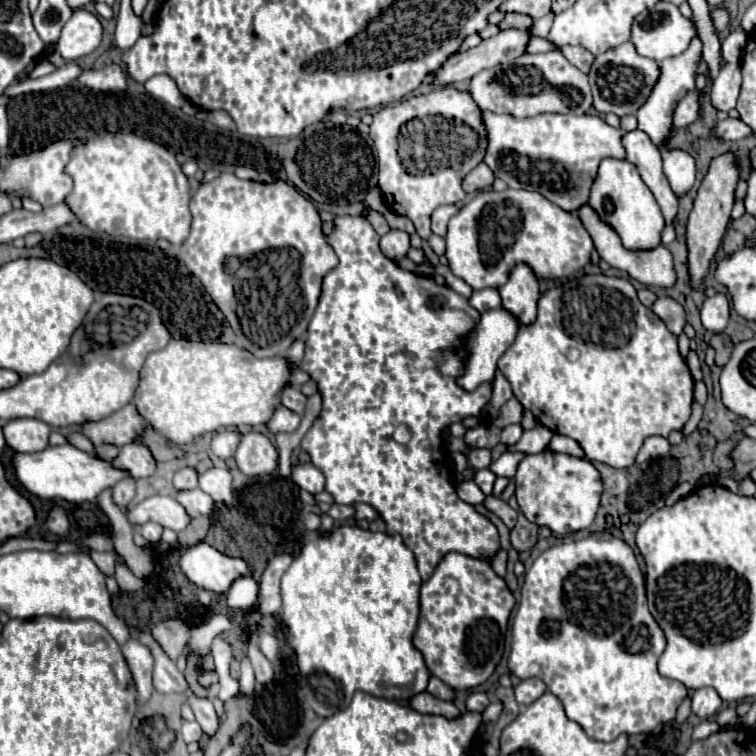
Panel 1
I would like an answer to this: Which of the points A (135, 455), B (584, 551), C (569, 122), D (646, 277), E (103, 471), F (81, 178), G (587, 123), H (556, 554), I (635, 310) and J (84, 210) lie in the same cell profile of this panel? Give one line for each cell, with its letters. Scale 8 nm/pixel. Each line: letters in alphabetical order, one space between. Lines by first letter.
A
B H
C G
D
E
F J
I

